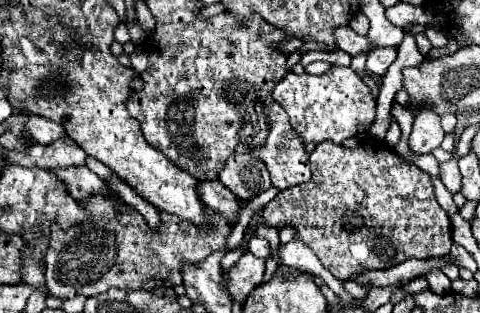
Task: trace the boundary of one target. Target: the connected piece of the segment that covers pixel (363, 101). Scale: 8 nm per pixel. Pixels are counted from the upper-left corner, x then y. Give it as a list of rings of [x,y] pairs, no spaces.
[[[332,67],[320,77],[290,71],[276,83],[272,97],[288,113],[292,129],[304,143],[332,141],[342,145],[344,139],[366,133],[376,117],[376,99],[370,87],[350,67]]]

